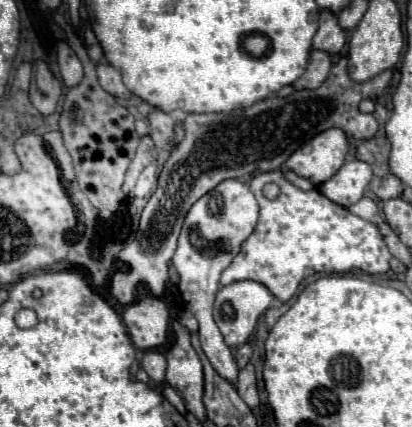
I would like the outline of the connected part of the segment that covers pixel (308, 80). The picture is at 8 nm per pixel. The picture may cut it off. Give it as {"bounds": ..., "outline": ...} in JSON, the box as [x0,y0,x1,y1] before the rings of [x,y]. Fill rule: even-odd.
{"bounds":[293,51,331,91],"outline":[[[311,51],[309,65],[307,65],[303,77],[299,77],[293,83],[293,87],[297,91],[301,91],[301,89],[317,89],[325,81],[325,77],[329,75],[329,69],[331,69],[329,53],[325,53],[325,51]]]}

